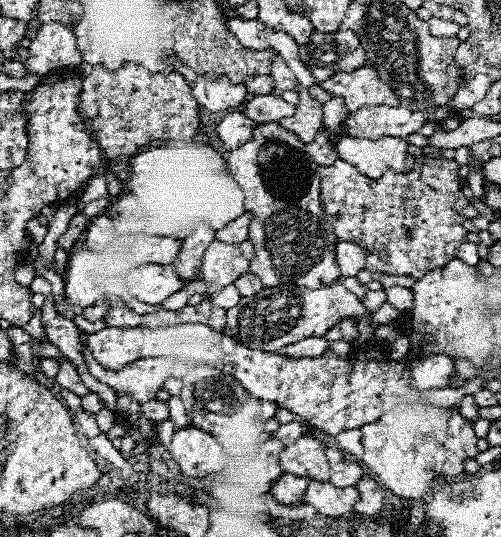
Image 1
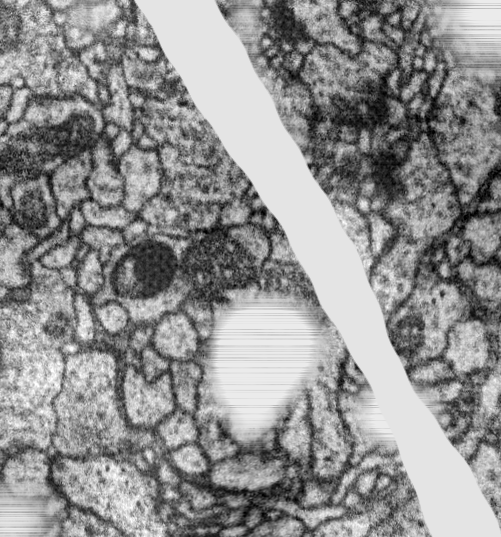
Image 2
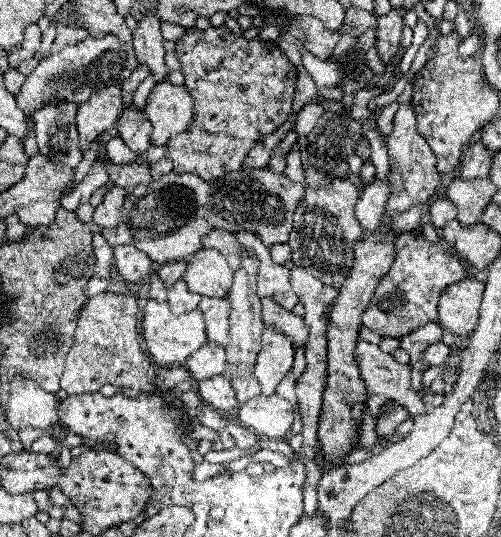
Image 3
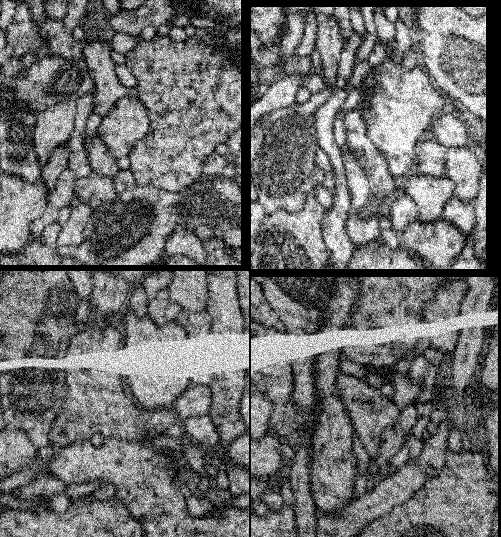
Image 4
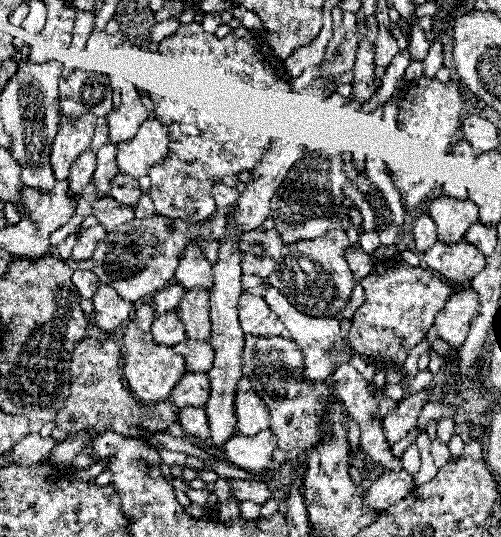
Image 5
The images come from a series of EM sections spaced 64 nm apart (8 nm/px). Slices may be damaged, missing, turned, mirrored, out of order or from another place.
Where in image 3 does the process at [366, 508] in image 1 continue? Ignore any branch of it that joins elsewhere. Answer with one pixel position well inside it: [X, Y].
[498, 135]

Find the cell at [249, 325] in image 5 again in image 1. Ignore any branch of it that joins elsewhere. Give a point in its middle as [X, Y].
[222, 264]

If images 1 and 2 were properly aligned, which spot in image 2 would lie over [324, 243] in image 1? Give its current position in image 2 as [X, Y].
[221, 233]

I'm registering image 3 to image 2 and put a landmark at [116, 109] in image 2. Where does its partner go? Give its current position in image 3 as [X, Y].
[147, 45]

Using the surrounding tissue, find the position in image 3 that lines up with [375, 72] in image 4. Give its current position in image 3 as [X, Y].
[427, 71]

